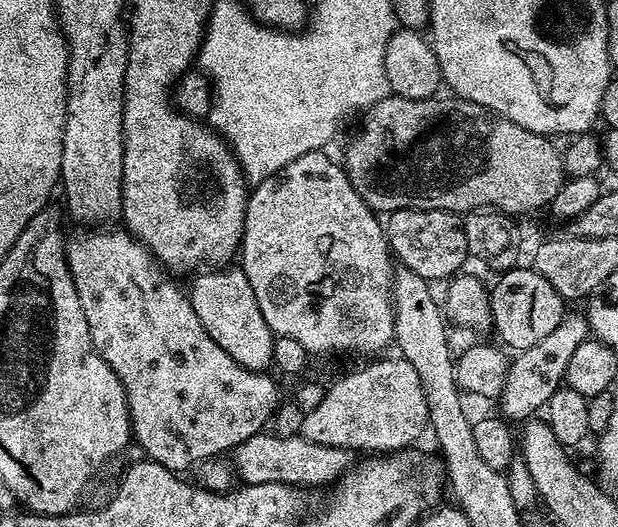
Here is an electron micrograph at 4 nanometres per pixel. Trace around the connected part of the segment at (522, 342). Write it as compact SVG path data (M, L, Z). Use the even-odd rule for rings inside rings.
M517 267L499 274L497 281L500 282L496 286L493 284L490 289L494 333L512 351L534 347L534 343L546 339L546 335L550 335L550 331L554 331L554 327L558 327L566 316L565 298L560 297L558 291L554 291L554 287L550 287L550 283L546 283L546 279L542 279L535 268L527 268Z

